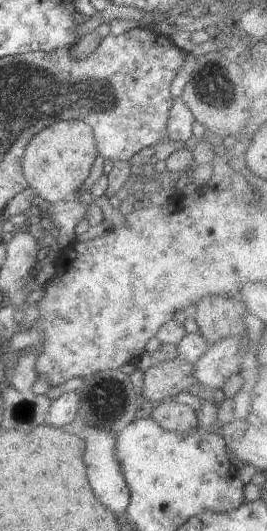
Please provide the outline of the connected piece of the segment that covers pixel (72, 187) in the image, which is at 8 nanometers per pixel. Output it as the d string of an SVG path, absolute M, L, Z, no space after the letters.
M70 119L54 122L37 132L24 149L21 166L29 186L46 206L72 199L88 178L98 154L92 128L86 121Z

